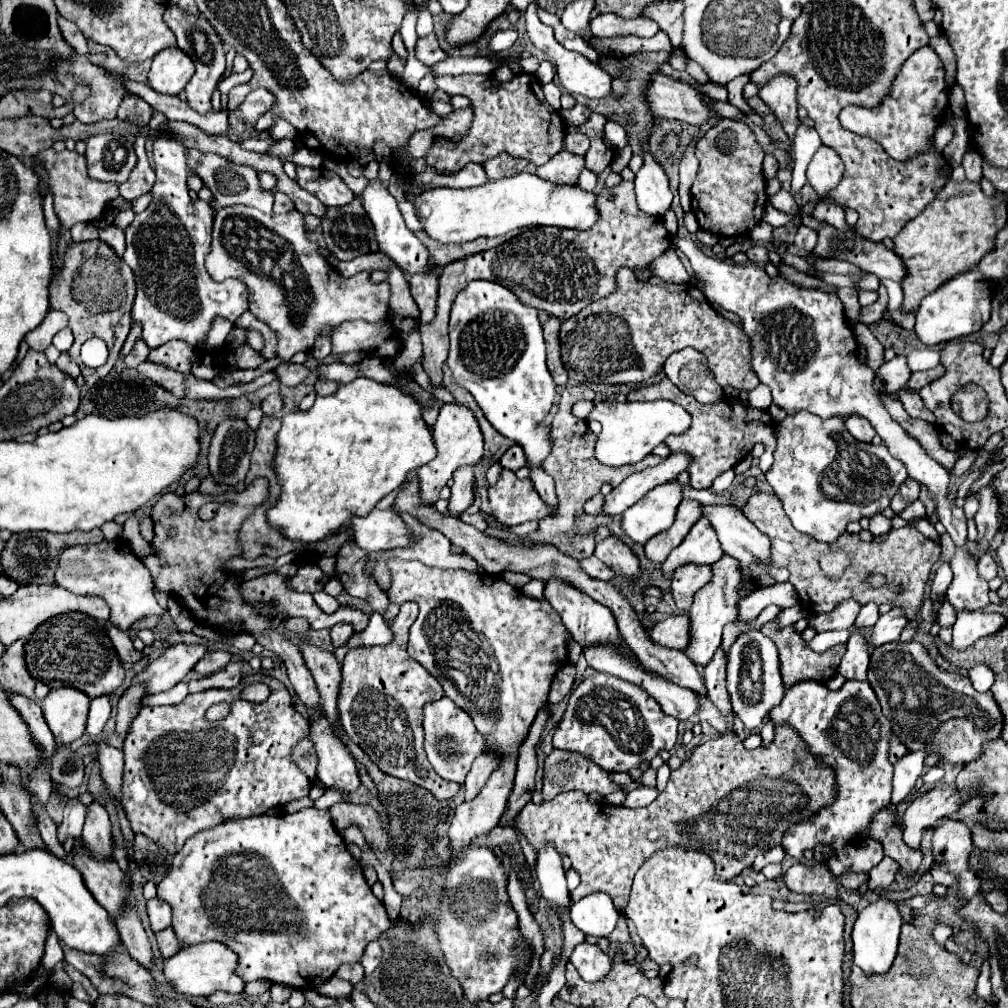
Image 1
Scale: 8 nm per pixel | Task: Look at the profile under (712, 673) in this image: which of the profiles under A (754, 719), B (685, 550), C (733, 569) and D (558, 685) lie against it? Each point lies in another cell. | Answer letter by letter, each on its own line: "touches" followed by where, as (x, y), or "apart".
A: touches (727, 686)
B: apart
C: touches (712, 655)
D: apart

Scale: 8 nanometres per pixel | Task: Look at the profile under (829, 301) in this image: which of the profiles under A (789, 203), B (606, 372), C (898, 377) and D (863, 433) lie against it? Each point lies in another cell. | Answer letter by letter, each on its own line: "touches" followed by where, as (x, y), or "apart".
A: apart
B: touches (751, 353)
C: touches (875, 385)
D: touches (865, 419)

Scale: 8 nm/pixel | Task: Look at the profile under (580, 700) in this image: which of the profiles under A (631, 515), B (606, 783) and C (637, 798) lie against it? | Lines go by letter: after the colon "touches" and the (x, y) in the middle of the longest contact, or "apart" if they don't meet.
A: apart
B: touches (586, 756)
C: apart

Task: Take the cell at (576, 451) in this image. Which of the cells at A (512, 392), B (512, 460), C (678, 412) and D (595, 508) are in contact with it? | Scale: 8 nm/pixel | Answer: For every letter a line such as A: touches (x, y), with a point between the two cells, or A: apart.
A: touches (551, 448)
B: apart
C: touches (610, 465)
D: touches (587, 500)

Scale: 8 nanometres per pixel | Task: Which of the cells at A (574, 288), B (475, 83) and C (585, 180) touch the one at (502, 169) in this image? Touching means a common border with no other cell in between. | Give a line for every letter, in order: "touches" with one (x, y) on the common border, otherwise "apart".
A: apart
B: touches (511, 155)
C: apart

